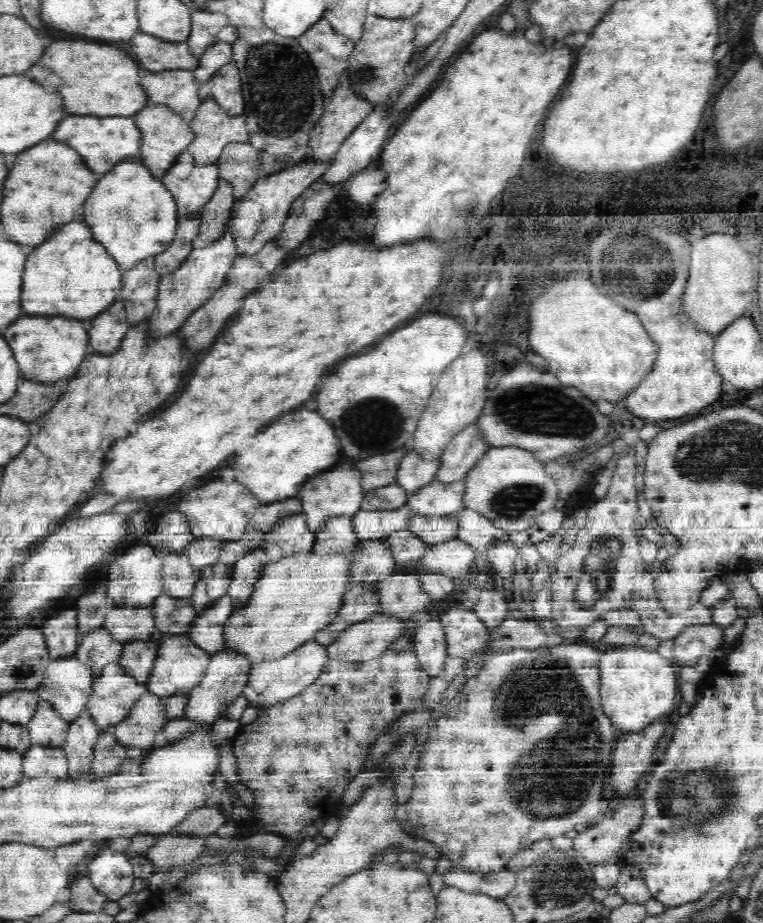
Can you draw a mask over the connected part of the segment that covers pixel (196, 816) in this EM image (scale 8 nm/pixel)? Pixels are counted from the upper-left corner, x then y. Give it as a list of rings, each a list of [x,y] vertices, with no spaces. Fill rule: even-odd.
[[[200,806],[198,808],[193,808],[192,810],[190,810],[190,814],[188,814],[188,816],[183,816],[176,824],[176,826],[174,826],[174,828],[170,828],[170,832],[168,832],[167,835],[162,835],[162,836],[168,836],[168,837],[202,837],[205,838],[208,835],[212,835],[217,833],[218,829],[220,828],[220,826],[222,826],[221,824],[224,824],[227,821],[227,817],[225,817],[223,815],[223,813],[221,812],[221,816],[220,814],[218,814],[218,812],[216,812],[216,810],[212,810],[212,807],[207,807],[207,806]]]

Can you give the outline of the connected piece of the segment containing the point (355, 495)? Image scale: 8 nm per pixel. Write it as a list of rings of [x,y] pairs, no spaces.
[[[343,459],[312,480],[309,479],[304,484],[304,488],[299,489],[298,497],[302,501],[303,512],[308,521],[307,525],[313,531],[318,532],[332,515],[340,513],[354,515],[360,511],[365,493],[366,491],[361,485],[361,472],[356,469],[352,462]]]

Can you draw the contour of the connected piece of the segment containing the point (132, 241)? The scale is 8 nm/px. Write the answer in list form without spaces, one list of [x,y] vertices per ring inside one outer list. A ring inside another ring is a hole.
[[[122,162],[96,184],[96,190],[84,206],[84,220],[92,226],[94,238],[102,242],[108,248],[108,252],[120,262],[120,266],[127,271],[140,261],[162,254],[174,242],[181,221],[178,210],[174,193],[162,184],[160,175],[152,173],[143,163]]]

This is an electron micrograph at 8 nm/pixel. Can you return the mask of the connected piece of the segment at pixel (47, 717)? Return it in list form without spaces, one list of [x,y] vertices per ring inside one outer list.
[[[41,701],[26,729],[33,745],[61,748],[66,740],[70,722],[60,715],[46,701]]]

